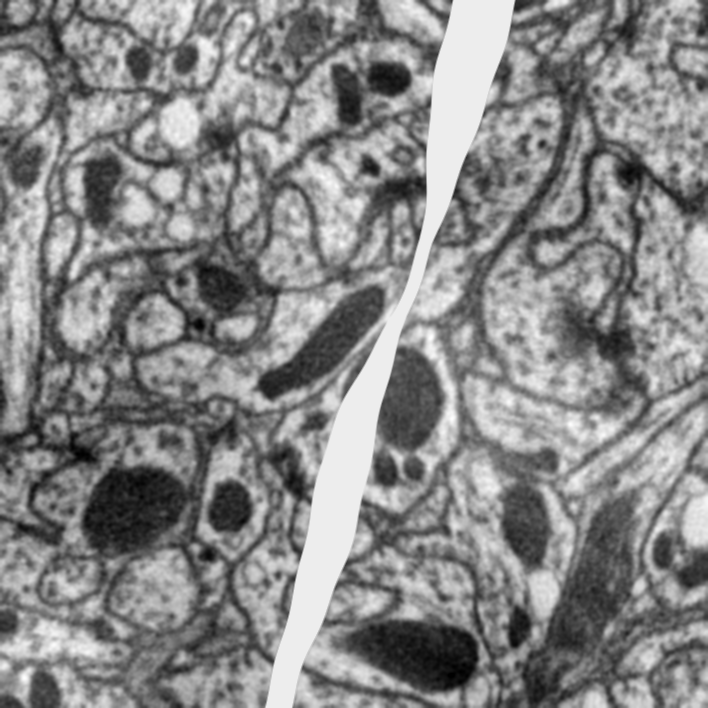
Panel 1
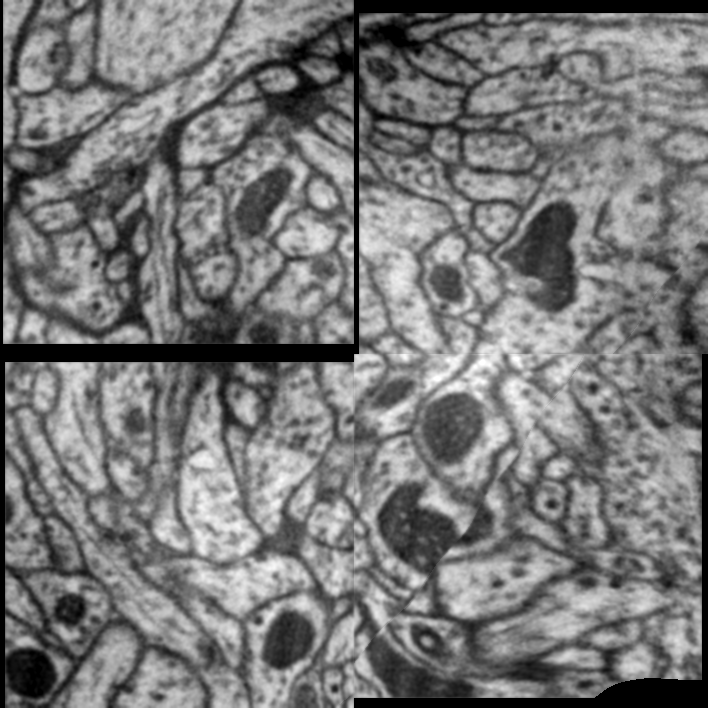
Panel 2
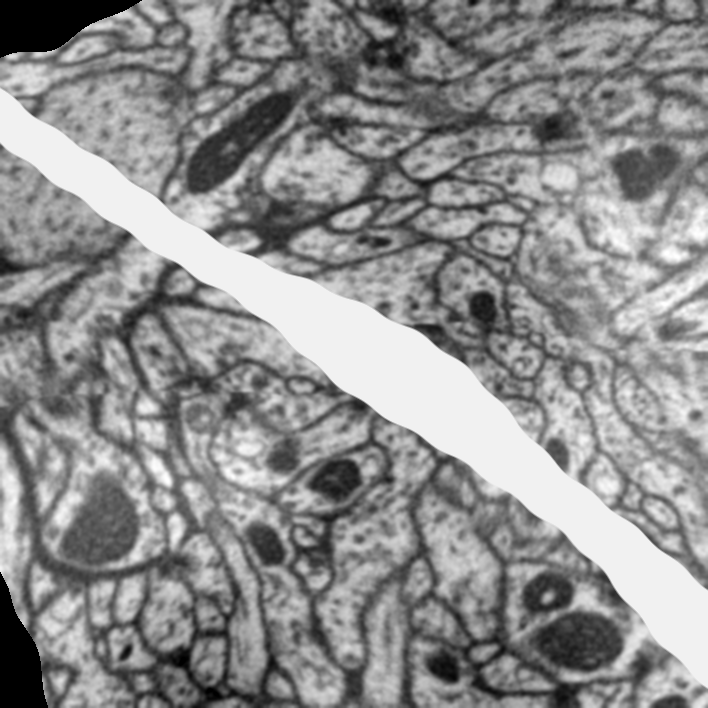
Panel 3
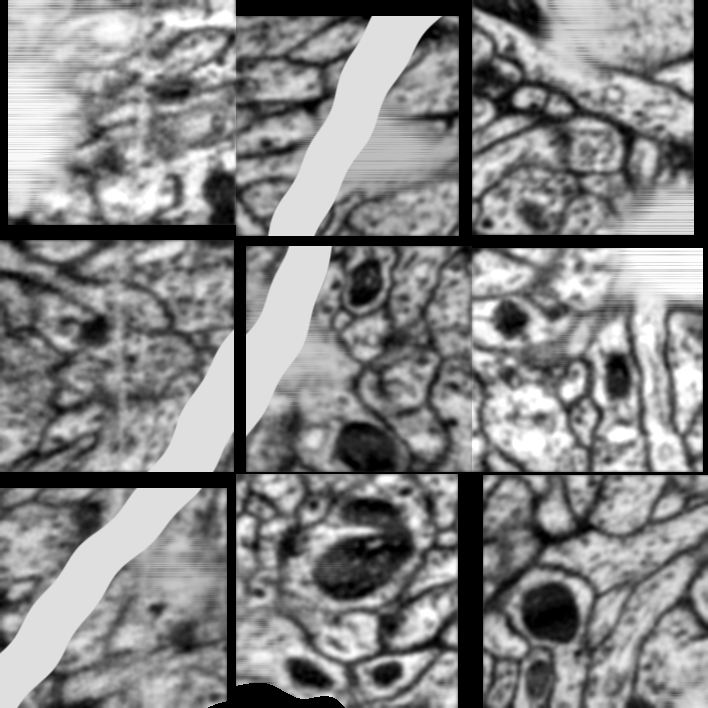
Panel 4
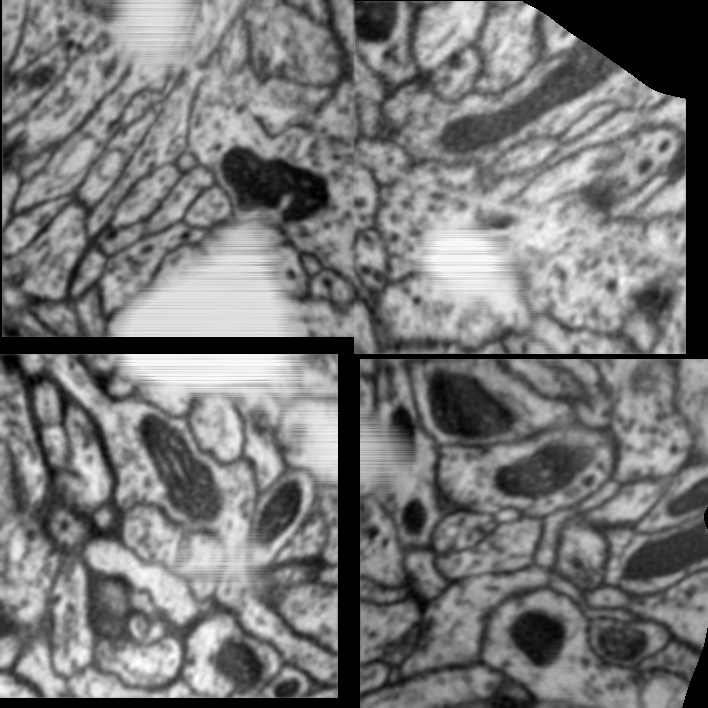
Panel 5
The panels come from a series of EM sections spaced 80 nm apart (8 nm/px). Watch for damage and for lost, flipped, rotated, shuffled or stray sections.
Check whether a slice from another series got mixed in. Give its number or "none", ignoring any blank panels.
1

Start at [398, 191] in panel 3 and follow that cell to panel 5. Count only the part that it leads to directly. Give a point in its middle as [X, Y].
[114, 241]

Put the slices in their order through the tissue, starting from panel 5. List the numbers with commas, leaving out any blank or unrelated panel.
5, 2, 4, 3

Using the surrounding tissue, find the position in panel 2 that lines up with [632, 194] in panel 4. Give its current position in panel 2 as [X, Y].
[168, 201]

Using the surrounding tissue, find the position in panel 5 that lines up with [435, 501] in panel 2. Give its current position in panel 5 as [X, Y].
[530, 443]

